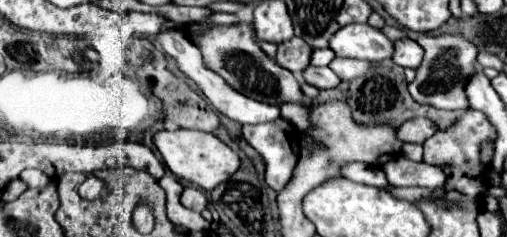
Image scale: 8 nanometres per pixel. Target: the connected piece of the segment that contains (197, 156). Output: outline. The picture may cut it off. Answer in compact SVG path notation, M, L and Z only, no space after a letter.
M162 130L154 136L154 144L164 160L164 164L184 182L192 182L194 186L200 186L204 190L214 190L222 182L226 182L236 168L240 168L240 156L228 148L222 140L218 140L214 134L198 132L198 130Z

